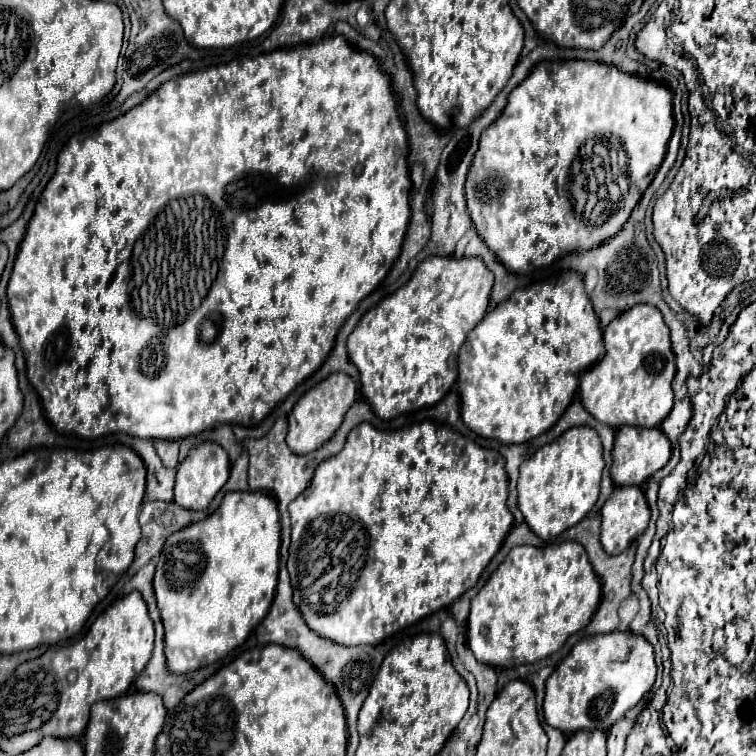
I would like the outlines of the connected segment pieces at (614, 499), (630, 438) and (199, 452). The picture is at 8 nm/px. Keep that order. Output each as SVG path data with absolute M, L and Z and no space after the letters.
M616 487L602 511L602 547L608 555L622 553L640 537L650 521L648 501L640 487Z
M622 427L616 431L616 441L612 449L612 479L616 485L644 485L648 477L660 471L672 453L670 441L660 429L638 429L638 427Z
M204 441L196 447L192 447L186 455L186 459L180 463L178 473L176 473L176 485L174 485L174 503L182 505L184 509L206 509L214 495L224 487L230 475L230 461L226 451L214 443L214 441Z

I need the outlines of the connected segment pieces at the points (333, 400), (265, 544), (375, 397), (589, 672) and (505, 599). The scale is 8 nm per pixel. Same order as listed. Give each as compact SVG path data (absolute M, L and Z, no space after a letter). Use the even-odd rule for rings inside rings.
M332 373L322 383L312 387L288 415L288 437L286 443L296 455L306 455L322 447L340 427L346 411L356 401L356 383L346 373Z
M262 491L226 493L216 513L168 537L156 563L154 593L166 631L166 663L172 673L208 667L244 643L274 599L278 557L278 505Z
M428 257L418 265L416 273L404 287L364 313L348 337L348 355L360 371L362 395L370 401L380 419L394 419L410 409L432 407L444 399L458 379L460 349L470 329L474 329L488 311L492 285L494 275L478 257Z
M632 631L592 635L574 645L570 655L546 681L544 719L562 733L580 729L608 731L628 709L632 709L654 685L656 663L652 645Z
M566 541L546 547L514 547L504 563L492 573L488 583L472 599L472 609L468 617L468 645L478 661L494 665L498 669L540 661L556 653L570 635L590 623L594 611L598 609L600 591L602 585L598 577L594 577L594 569L590 565L590 559L586 557L586 549L582 549L580 543Z

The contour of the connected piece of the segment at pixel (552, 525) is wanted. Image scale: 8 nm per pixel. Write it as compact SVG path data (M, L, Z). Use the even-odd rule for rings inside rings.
M592 427L566 429L562 437L538 449L520 465L518 507L528 527L544 541L550 541L582 521L598 501L604 471L602 441Z

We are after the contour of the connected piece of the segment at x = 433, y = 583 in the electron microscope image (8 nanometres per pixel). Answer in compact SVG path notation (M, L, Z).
M362 423L348 433L344 449L316 467L316 473L306 487L306 491L288 505L292 521L292 545L288 557L288 573L294 589L294 603L298 605L304 621L320 637L330 639L344 647L356 645L380 645L386 637L396 631L432 615L444 607L450 607L464 591L476 585L480 573L492 561L492 557L502 547L506 535L512 529L512 513L506 505L508 501L508 475L504 469L504 457L494 449L484 449L474 441L462 437L448 425L442 423L420 423L398 431L380 431L370 423Z

